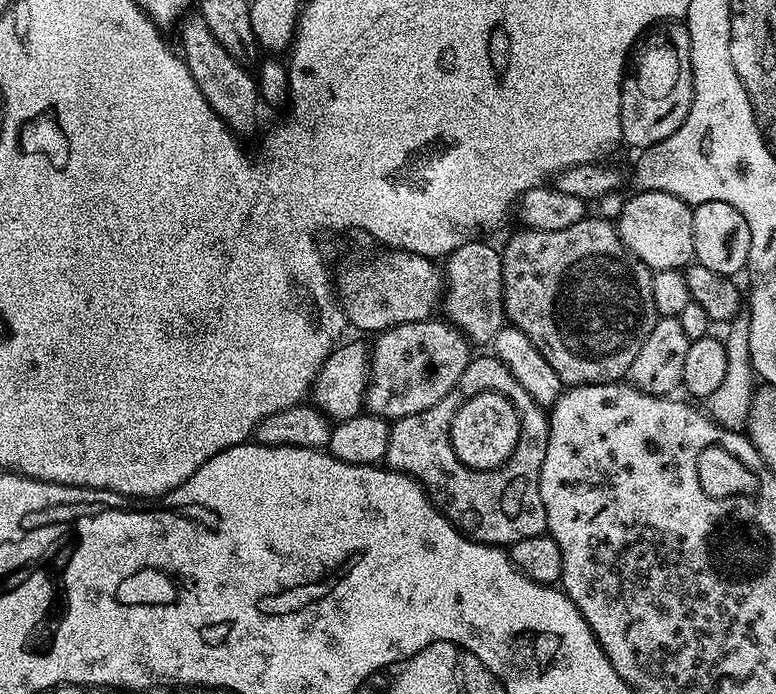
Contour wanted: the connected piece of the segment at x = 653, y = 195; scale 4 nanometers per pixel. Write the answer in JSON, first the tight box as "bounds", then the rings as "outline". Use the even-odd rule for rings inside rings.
{"bounds":[618,192,694,271],"outline":[[[636,192],[629,195],[624,202],[624,208],[618,217],[620,243],[633,253],[646,267],[655,271],[671,268],[685,269],[693,263],[694,222],[692,208],[674,194],[665,192]]]}

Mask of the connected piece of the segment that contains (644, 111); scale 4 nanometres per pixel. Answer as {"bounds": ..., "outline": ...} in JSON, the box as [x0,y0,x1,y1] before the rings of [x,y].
{"bounds":[620,22,692,150],"outline":[[[661,22],[648,29],[635,45],[630,71],[620,90],[620,135],[623,143],[643,150],[670,138],[692,108],[692,47],[687,27],[680,22]]]}

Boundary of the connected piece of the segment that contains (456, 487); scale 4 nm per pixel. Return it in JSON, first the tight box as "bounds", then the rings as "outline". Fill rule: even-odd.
{"bounds":[386,355,549,546],"outline":[[[487,355],[480,356],[477,360],[476,357],[469,359],[462,378],[458,378],[454,390],[450,390],[450,394],[446,394],[446,398],[442,398],[442,402],[434,402],[434,406],[430,406],[430,410],[402,416],[391,425],[386,464],[396,472],[405,472],[408,476],[413,476],[426,489],[432,503],[469,540],[476,540],[480,544],[511,546],[522,538],[543,536],[548,531],[548,519],[546,510],[542,506],[542,494],[540,493],[540,467],[546,458],[549,413],[537,400],[530,398],[530,394],[526,390],[522,390],[522,386],[518,386],[518,378],[514,378],[514,374],[510,374],[510,370],[501,360],[497,360],[495,355]],[[479,392],[497,392],[504,395],[516,407],[517,416],[520,419],[520,437],[508,460],[499,468],[484,471],[464,465],[456,456],[451,442],[451,420],[454,418],[455,412],[459,410],[464,401]]]}

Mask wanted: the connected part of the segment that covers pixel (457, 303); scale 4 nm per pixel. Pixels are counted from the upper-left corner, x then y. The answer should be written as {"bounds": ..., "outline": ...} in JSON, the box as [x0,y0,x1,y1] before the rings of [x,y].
{"bounds":[442,238,506,345],"outline":[[[476,238],[460,244],[446,257],[446,287],[442,312],[449,324],[460,329],[473,345],[491,345],[492,339],[506,326],[501,253]]]}

